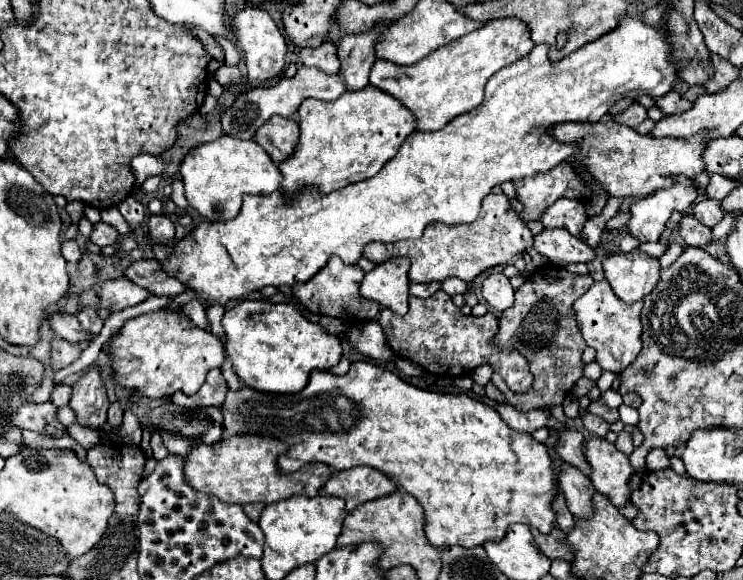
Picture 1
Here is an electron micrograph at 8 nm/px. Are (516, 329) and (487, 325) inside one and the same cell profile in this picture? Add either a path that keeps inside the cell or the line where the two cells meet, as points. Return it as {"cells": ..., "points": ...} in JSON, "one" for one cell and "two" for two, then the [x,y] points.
{"cells":"two","points":[[534,381],[533,374],[525,357],[518,351],[502,350],[492,344],[492,338],[498,333],[498,314]]}

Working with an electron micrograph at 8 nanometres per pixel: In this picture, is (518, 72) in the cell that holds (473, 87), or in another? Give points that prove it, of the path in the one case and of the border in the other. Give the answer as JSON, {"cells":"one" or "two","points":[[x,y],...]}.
{"cells":"two","points":[[478,106],[483,102],[487,81],[494,74],[497,74],[497,71],[509,67],[515,61],[524,59],[528,55]]}

